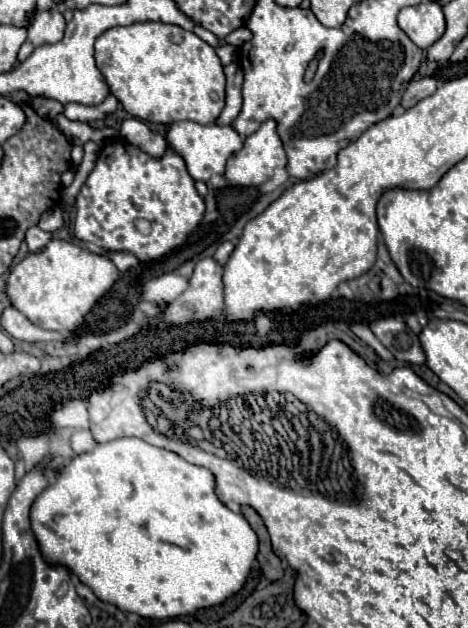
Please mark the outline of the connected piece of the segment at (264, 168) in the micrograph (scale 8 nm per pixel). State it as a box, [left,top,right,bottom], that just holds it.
[225,119,287,187]

